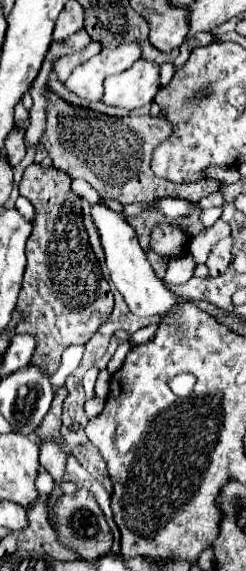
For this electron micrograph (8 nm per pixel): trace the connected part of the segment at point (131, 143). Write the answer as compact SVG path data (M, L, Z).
M49 92L49 104L47 104L47 130L41 138L41 144L49 152L49 158L57 168L63 168L71 178L81 178L89 182L101 198L113 198L119 200L121 204L135 204L135 202L153 202L157 196L185 196L187 200L201 200L203 196L209 196L219 190L221 182L219 180L199 180L193 184L173 184L165 178L157 178L149 164L151 164L151 154L157 144L161 144L159 136L171 134L171 126L165 118L157 116L107 116L99 114L91 108L81 108L73 106L67 100L63 100L59 94Z

